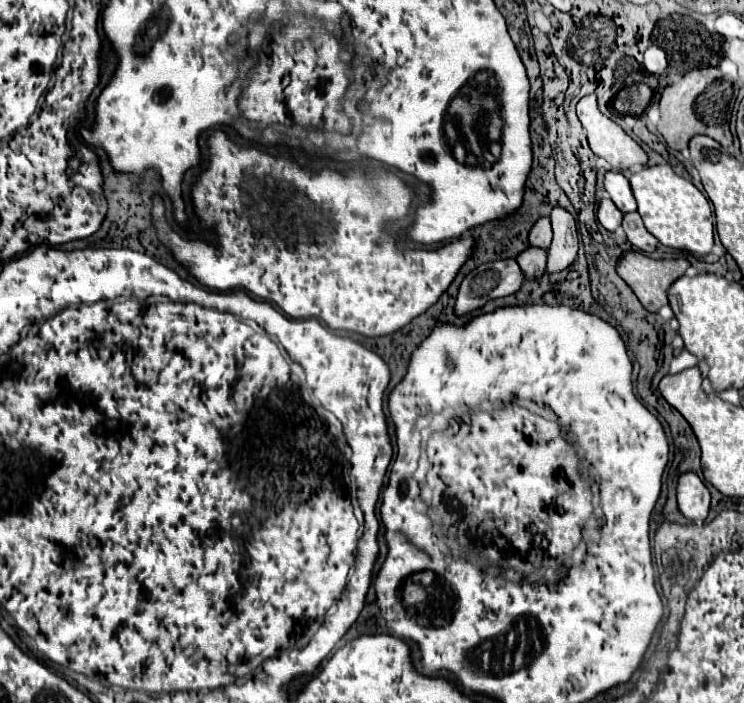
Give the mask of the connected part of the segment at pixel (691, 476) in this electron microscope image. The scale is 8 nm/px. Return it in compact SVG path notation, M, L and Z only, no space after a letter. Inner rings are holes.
M683 473L677 483L679 511L691 521L705 521L709 515L711 493L695 473Z

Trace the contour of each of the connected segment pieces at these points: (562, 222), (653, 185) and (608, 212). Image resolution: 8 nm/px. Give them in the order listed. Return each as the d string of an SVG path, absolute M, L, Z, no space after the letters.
M555 205L551 209L551 225L553 225L553 243L549 247L547 273L563 271L567 265L575 261L579 249L577 225L573 215L565 207Z
M667 163L645 167L631 175L629 181L639 205L637 211L649 233L653 233L659 243L697 255L707 255L711 251L714 245L714 214L709 201L691 181L675 175Z
M601 199L599 201L599 209L597 209L597 217L599 217L599 223L607 231L617 231L621 227L623 213L615 207L615 203L611 199Z

